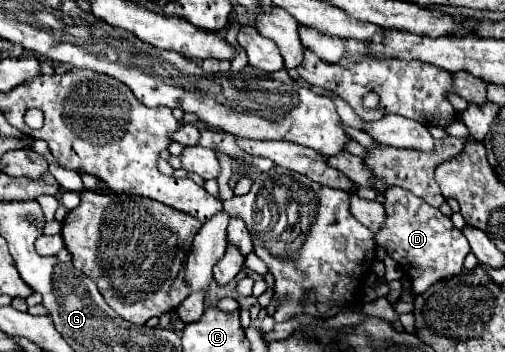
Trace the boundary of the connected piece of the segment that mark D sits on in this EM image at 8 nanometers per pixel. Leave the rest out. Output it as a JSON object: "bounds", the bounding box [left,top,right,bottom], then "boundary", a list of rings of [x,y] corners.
{"bounds":[375,188,471,296],"boundary":[[[389,188],[385,192],[385,212],[387,222],[375,238],[377,244],[383,246],[393,260],[397,260],[403,274],[411,278],[411,296],[419,296],[433,282],[451,278],[463,270],[463,260],[471,252],[469,242],[465,242],[461,230],[457,230],[451,218],[443,216],[439,208],[429,206],[425,200],[409,194],[409,190]]]}

